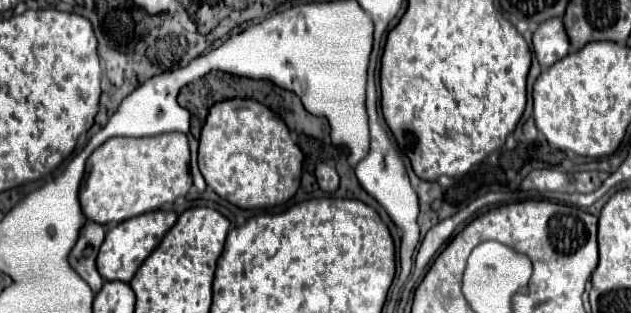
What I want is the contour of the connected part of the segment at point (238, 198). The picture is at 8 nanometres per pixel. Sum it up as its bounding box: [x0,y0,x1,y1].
[199,98,303,210]

